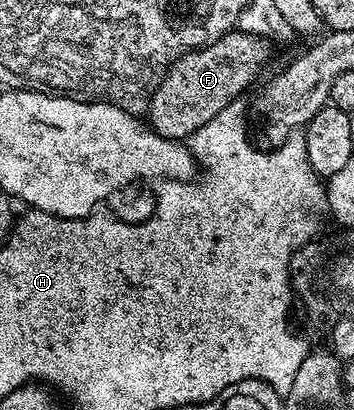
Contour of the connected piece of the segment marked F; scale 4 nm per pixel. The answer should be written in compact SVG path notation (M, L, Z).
M235 29L224 37L203 47L182 52L177 62L166 68L166 74L158 80L154 91L149 92L150 120L148 126L160 137L175 141L189 140L200 125L204 125L220 113L254 77L261 73L266 58L270 55L271 44L259 35L250 35L245 29Z

